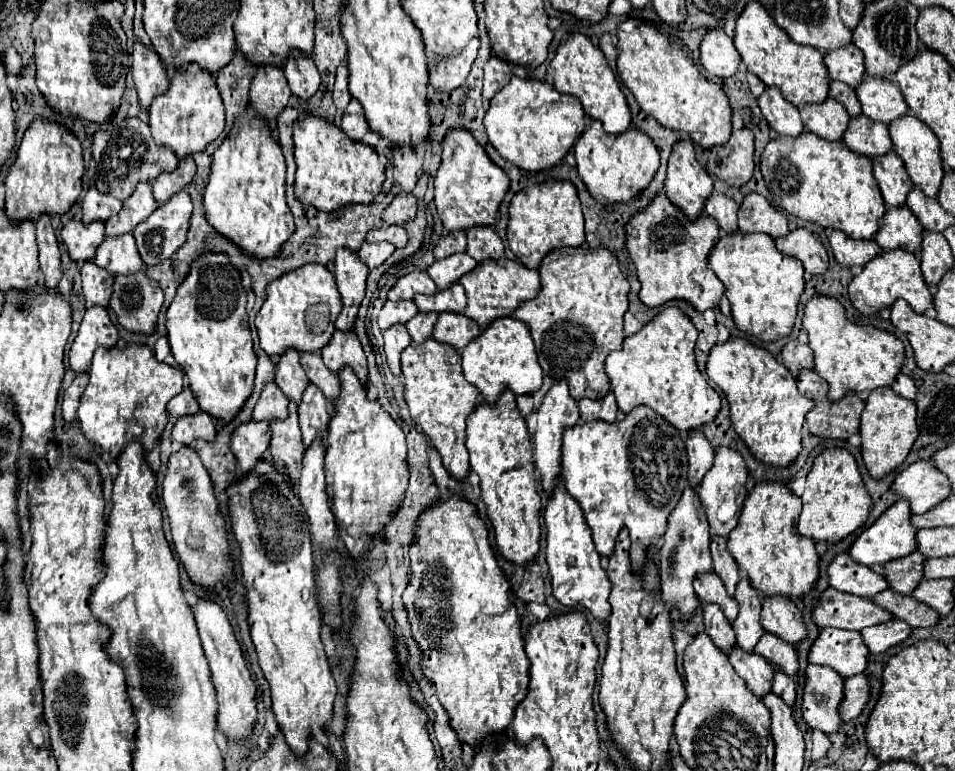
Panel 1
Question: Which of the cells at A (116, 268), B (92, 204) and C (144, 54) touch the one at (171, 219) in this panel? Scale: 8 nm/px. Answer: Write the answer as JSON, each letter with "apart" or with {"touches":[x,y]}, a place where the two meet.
{"A":{"touches":[137,250]},"B":"apart","C":"apart"}

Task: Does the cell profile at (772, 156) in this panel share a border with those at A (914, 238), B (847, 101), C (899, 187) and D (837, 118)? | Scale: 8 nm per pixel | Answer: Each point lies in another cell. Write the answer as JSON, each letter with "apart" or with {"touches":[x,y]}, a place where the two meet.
{"A":{"touches":[880,225]},"B":"apart","C":{"touches":[878,185]},"D":{"touches":[822,138]}}

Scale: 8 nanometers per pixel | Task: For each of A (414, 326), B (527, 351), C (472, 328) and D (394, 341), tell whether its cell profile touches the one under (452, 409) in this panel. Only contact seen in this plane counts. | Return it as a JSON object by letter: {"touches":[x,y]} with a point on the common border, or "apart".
{"A":{"touches":[422,343]},"B":{"touches":[466,379]},"C":{"touches":[445,344]},"D":{"touches":[399,360]}}

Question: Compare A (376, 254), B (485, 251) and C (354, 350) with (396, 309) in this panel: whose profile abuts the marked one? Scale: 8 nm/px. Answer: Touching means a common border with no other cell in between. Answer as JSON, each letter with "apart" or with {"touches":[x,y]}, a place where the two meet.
{"A":"apart","B":"apart","C":"apart"}

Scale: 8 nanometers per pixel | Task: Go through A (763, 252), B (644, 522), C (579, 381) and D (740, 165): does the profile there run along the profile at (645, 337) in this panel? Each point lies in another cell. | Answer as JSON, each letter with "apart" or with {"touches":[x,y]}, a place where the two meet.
{"A":"apart","B":{"touches":[659,417]},"C":{"touches":[604,361]},"D":"apart"}

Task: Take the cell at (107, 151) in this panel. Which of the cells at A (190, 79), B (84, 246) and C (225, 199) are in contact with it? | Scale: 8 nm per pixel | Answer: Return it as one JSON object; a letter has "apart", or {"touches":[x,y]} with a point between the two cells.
{"A":{"touches":[161,144]},"B":"apart","C":"apart"}

